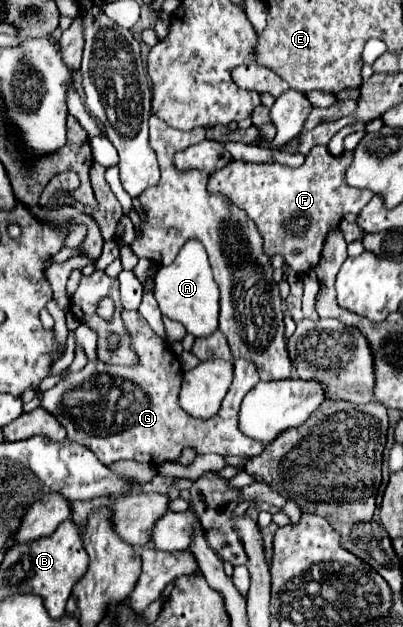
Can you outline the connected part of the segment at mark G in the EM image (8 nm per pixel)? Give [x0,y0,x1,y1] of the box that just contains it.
[43,310,265,462]

